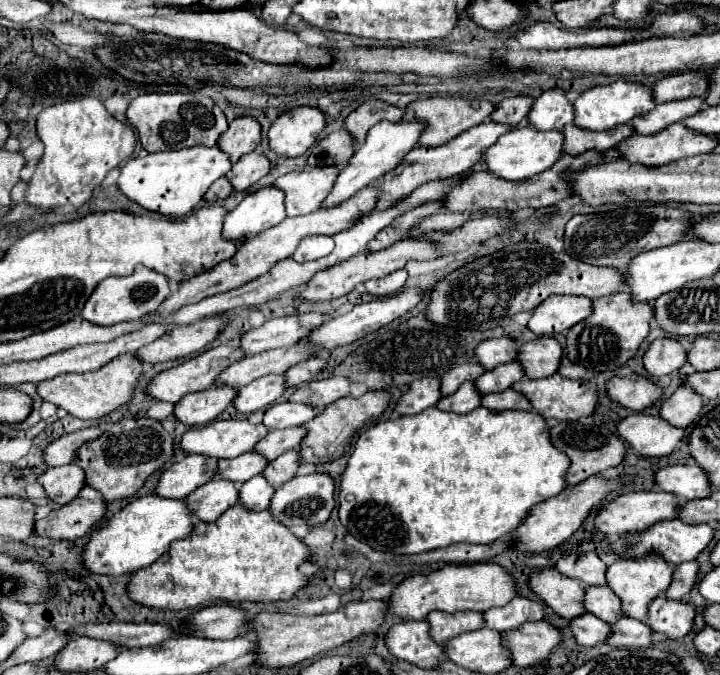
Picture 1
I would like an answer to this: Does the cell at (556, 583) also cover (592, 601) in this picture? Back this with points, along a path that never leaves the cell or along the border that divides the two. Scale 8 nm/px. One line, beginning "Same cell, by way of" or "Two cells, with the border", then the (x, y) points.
Two cells, with the border (584, 587), (584, 595), (581, 599), (581, 605), (584, 607), (585, 612)

